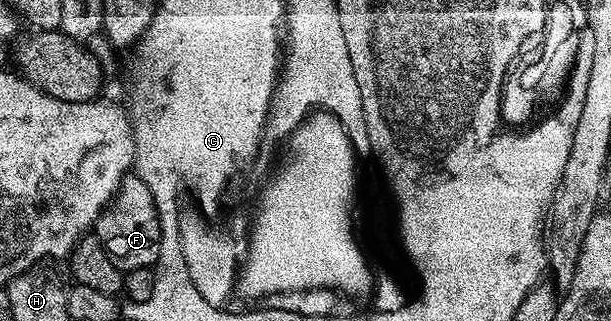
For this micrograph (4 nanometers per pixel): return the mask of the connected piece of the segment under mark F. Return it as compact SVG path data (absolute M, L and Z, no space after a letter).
M130 174L121 182L116 196L102 212L95 225L95 235L115 267L122 273L140 268L153 268L161 259L161 227L155 198L141 179Z

